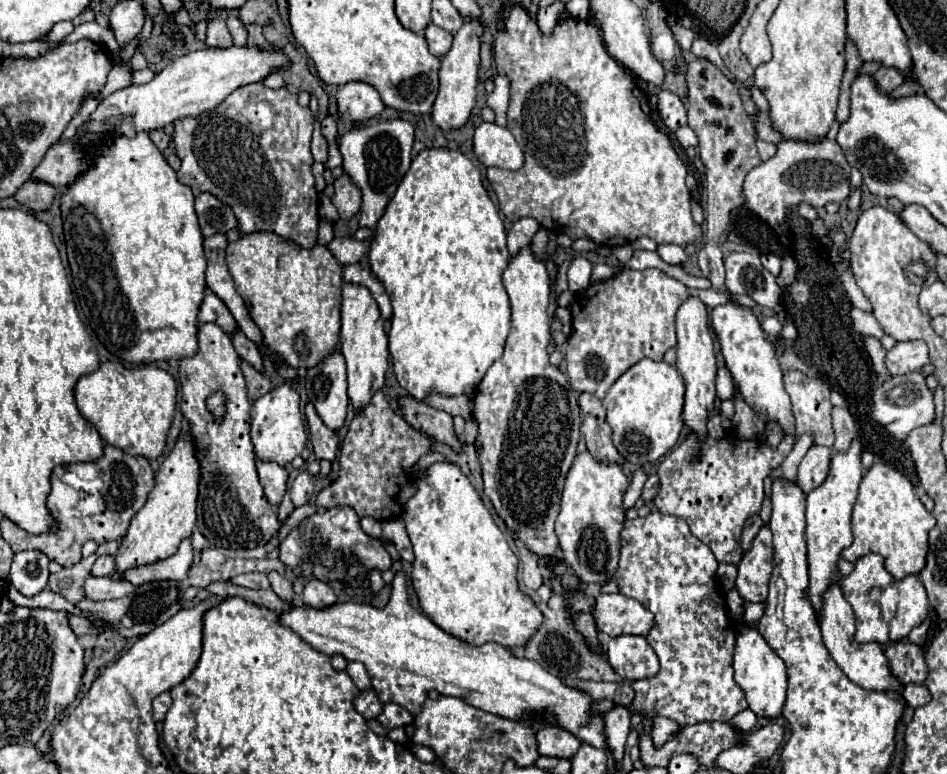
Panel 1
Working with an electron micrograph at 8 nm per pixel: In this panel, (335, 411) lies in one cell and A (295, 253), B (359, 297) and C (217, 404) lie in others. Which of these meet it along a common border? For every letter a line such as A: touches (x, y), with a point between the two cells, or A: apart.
A: touches (320, 360)
B: touches (345, 374)
C: apart

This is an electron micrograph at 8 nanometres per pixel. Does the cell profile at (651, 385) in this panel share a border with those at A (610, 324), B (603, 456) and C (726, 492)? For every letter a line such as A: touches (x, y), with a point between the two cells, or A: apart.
A: touches (630, 367)
B: touches (612, 440)
C: touches (668, 452)

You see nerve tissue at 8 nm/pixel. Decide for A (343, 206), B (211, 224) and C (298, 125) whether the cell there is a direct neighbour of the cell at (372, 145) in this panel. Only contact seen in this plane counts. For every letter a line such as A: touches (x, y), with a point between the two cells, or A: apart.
A: touches (358, 187)
B: apart
C: apart

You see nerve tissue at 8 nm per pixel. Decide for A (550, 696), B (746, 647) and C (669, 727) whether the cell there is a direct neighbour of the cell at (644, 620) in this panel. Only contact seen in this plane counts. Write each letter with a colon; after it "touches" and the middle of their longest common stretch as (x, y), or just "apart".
A: apart
B: apart
C: apart

